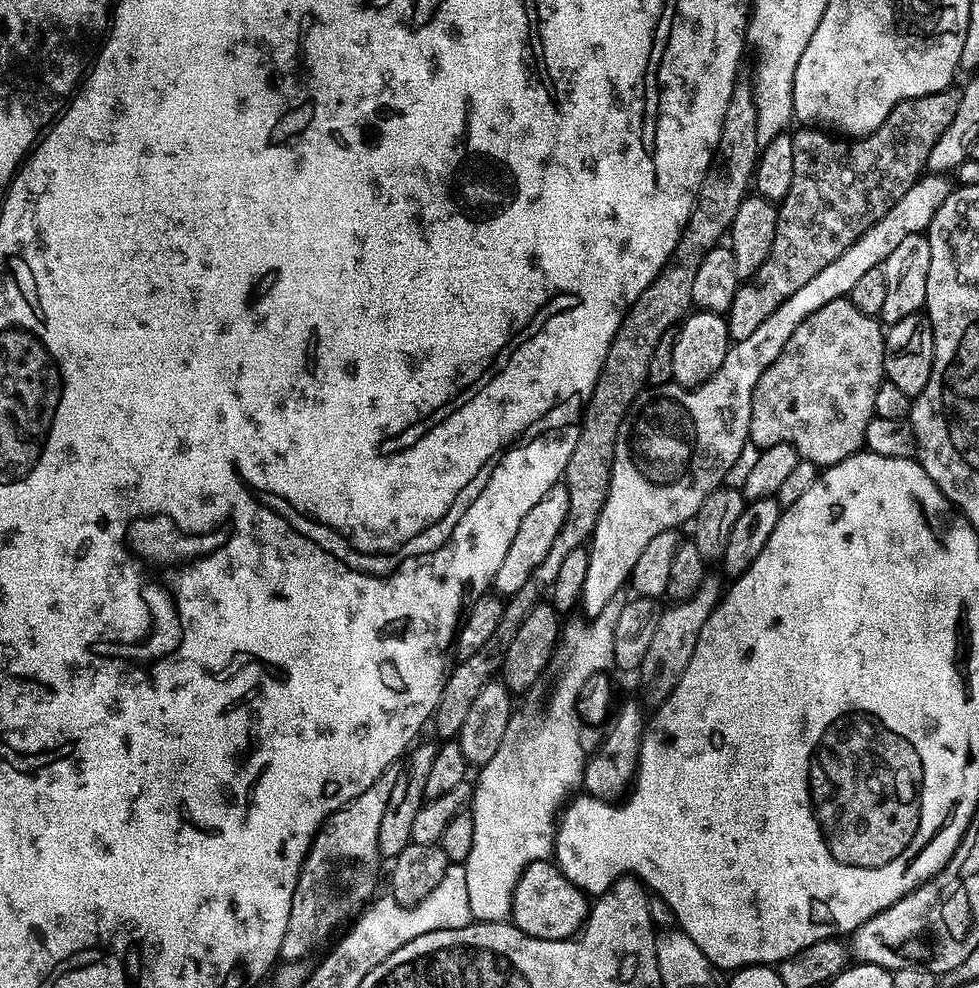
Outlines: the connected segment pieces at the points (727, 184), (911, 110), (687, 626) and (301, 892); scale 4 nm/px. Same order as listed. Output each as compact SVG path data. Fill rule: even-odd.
M737 86L732 92L730 106L726 106L722 134L712 153L710 166L702 178L702 186L696 195L690 218L654 282L650 282L650 286L646 286L646 290L642 290L640 297L628 308L628 313L614 334L606 362L598 374L598 382L582 409L578 442L574 446L574 454L570 454L570 462L562 477L570 494L570 510L566 510L566 522L562 522L562 530L558 530L558 538L554 538L546 559L535 568L530 578L526 578L525 584L514 595L507 597L496 635L491 636L482 650L463 657L459 661L461 664L449 671L434 713L436 732L444 736L440 738L459 737L462 722L466 722L470 706L474 706L474 698L478 698L482 686L490 683L501 671L504 651L514 634L518 634L522 618L526 618L532 607L551 593L554 578L558 578L558 569L562 567L564 559L591 541L592 532L596 529L602 506L606 502L616 439L624 425L626 413L648 384L650 362L662 334L679 325L689 315L693 307L692 291L698 266L702 266L702 258L706 258L709 250L717 247L723 241L720 239L723 236L725 239L731 229L732 218L753 181L757 155L756 107L752 102L752 90L748 86Z
M956 86L943 88L941 92L926 94L922 98L903 100L900 104L894 106L894 110L886 118L886 122L882 122L882 126L878 126L876 132L872 132L869 136L863 138L837 138L827 131L807 126L801 127L799 129L801 132L793 131L791 133L794 142L794 178L790 181L790 194L786 194L786 198L779 201L776 209L778 226L774 230L774 246L770 246L770 254L766 254L766 262L762 262L762 266L758 271L749 280L743 281L737 287L734 302L728 307L726 319L729 341L735 342L754 334L754 330L758 330L758 326L762 326L762 322L766 322L766 318L770 318L770 314L774 314L774 310L778 310L778 306L782 306L782 302L786 302L786 298L790 298L790 294L802 290L802 286L806 286L806 282L810 282L810 278L814 278L814 274L818 274L818 270L826 270L826 266L830 266L830 262L837 260L867 228L874 226L874 222L878 222L878 218L882 218L882 214L886 214L886 210L890 210L890 206L894 206L894 202L898 202L898 198L902 198L902 194L906 194L906 190L910 190L910 186L914 186L914 182L920 179L925 171L930 158L930 150L934 150L938 138L942 138L946 126L950 126L950 122L954 122L954 114L958 114L959 101L960 88Z
M712 574L705 575L702 586L698 586L696 593L686 597L685 600L669 603L669 608L665 607L661 611L658 618L658 630L654 630L654 638L650 641L650 647L646 649L646 658L642 658L638 669L638 677L640 676L641 682L644 683L644 696L652 703L652 706L659 706L674 690L678 678L682 678L682 674L698 646L698 634L702 630L702 626L706 626L706 618L712 616L712 612L719 604L722 595L722 584L720 588L721 577L717 576L712 576Z
M396 766L385 770L378 778L374 778L374 782L370 782L370 786L366 786L366 790L362 790L362 794L358 794L358 798L346 802L332 813L316 833L308 847L308 857L300 868L300 877L294 890L290 922L282 949L285 957L306 955L331 932L335 924L348 919L351 921L354 914L369 903L382 863L378 830L382 827L382 818L399 773L400 768Z

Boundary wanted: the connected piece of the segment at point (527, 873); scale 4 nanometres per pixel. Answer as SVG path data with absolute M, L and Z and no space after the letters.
M538 858L521 872L518 886L512 893L512 918L528 936L539 940L571 940L583 929L590 911L585 892L566 878L551 859Z

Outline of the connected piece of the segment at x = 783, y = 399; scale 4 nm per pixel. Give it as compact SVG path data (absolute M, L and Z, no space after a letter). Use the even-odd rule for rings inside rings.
M841 298L826 302L810 314L790 334L778 358L758 378L752 394L752 413L748 439L757 449L789 444L796 448L799 459L817 466L837 464L864 448L866 426L870 426L874 410L874 394L885 379L884 337L885 329L874 316L862 314L851 299Z

